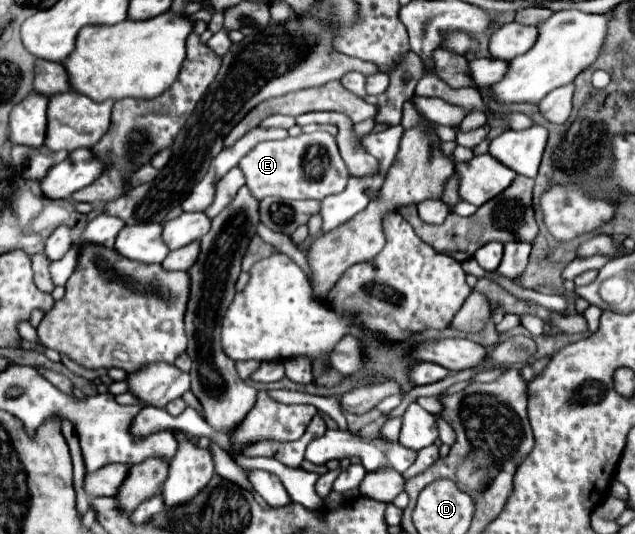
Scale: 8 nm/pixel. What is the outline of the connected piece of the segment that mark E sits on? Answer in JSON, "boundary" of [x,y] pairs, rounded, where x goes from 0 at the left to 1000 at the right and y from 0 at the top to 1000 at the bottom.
{"boundary":[[[517,245],[472,249],[469,257],[450,257],[444,264],[416,264],[403,272],[381,301],[378,316],[387,328],[387,346],[397,365],[416,373],[422,365],[441,373],[510,373],[535,361],[545,350],[548,320],[535,294],[529,260]]]}

